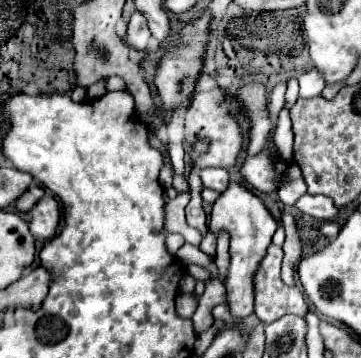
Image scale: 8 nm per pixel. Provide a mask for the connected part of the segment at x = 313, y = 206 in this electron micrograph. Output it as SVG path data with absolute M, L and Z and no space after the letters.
M304 193L296 201L296 209L300 213L308 213L316 219L334 219L338 215L338 209L334 207L332 199L322 197L322 195L310 195L310 193Z

